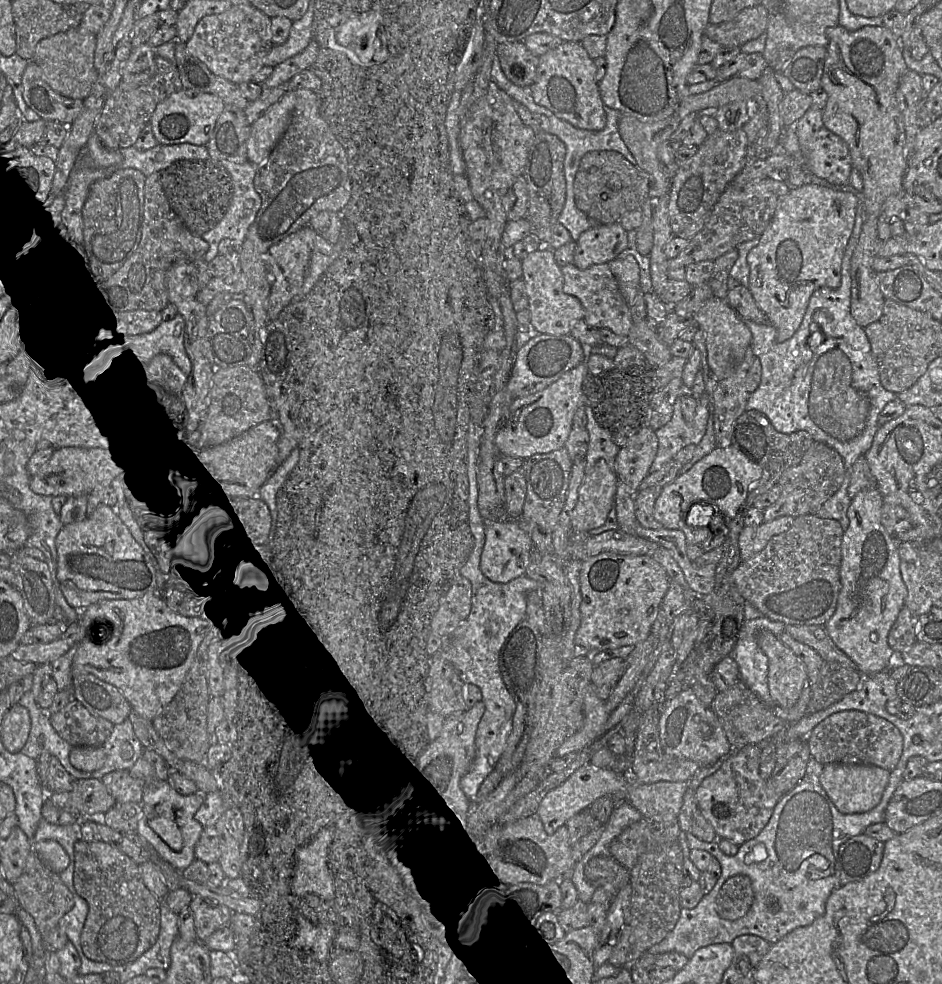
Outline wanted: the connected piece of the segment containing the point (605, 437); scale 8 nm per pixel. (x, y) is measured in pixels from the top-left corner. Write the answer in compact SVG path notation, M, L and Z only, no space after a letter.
M587 405L585 406L585 415L587 416L586 431L589 434L589 445L585 456L584 473L590 473L591 468L601 458L605 459L608 466L614 470L614 462L620 447L613 442L612 433L607 429L602 429L595 422L593 411Z

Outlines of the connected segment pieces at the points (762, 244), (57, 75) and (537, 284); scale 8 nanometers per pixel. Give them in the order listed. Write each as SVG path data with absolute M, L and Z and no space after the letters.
M821 184L791 187L778 200L774 216L760 235L758 245L747 255L750 269L747 288L770 324L777 329L778 342L790 339L798 330L815 290L840 286L842 259L854 228L859 200L854 193Z
M80 27L72 28L38 42L31 61L37 64L41 70L42 79L55 92L71 99L84 100L97 79L94 66L96 43L97 35Z
M543 246L520 260L522 278L529 299L532 328L540 334L569 335L573 324L583 320L584 309L578 298L563 291L564 277L555 260L553 249Z

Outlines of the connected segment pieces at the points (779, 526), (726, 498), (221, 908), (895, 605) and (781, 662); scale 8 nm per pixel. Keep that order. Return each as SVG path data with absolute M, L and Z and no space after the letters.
M781 516L758 526L744 527L738 537L740 562L747 561L758 554L770 539L787 531L794 523L792 516Z
M717 446L709 454L696 462L686 473L680 474L675 480L662 488L657 498L653 517L664 527L681 530L688 544L701 545L713 537L711 526L692 527L686 523L686 516L693 504L705 503L715 507L723 525L733 519L744 505L747 494L760 479L762 469L750 461L740 450L733 446Z
M194 895L190 909L195 915L197 938L200 942L204 942L216 930L230 926L233 912L227 906L215 903L211 899Z
M877 488L863 489L851 500L847 510L849 524L841 544L841 589L836 610L824 625L835 645L855 663L862 675L882 672L892 664L896 654L888 644L888 634L905 606L907 596L907 587L900 572L899 542L887 533L881 523L883 504L883 497Z
M768 630L757 634L757 643L768 658L768 687L773 705L781 709L793 707L805 686L811 685L804 664Z

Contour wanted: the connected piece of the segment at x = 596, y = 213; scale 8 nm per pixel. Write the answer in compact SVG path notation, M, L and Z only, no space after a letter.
M593 150L584 154L573 184L575 205L588 216L592 225L611 224L619 221L627 212L641 210L652 188L652 175L613 150Z

